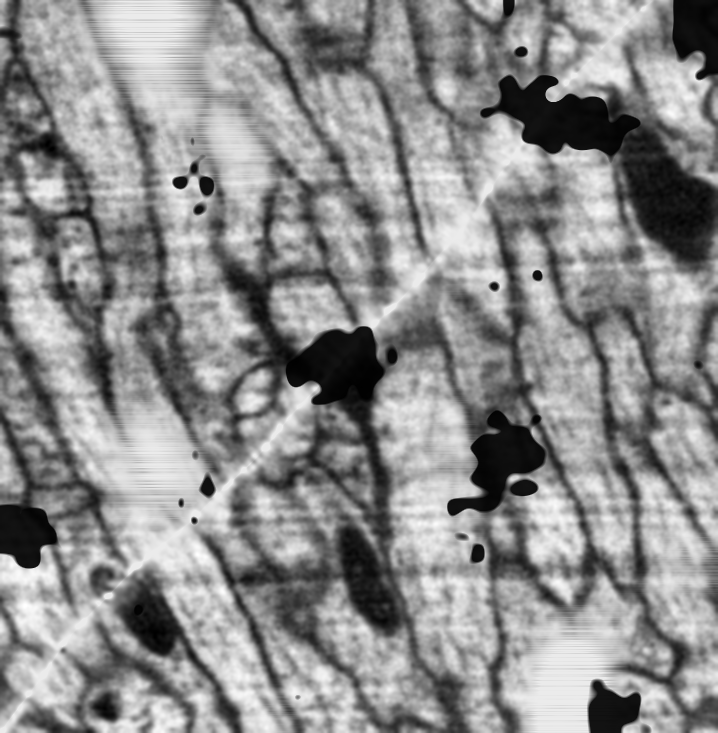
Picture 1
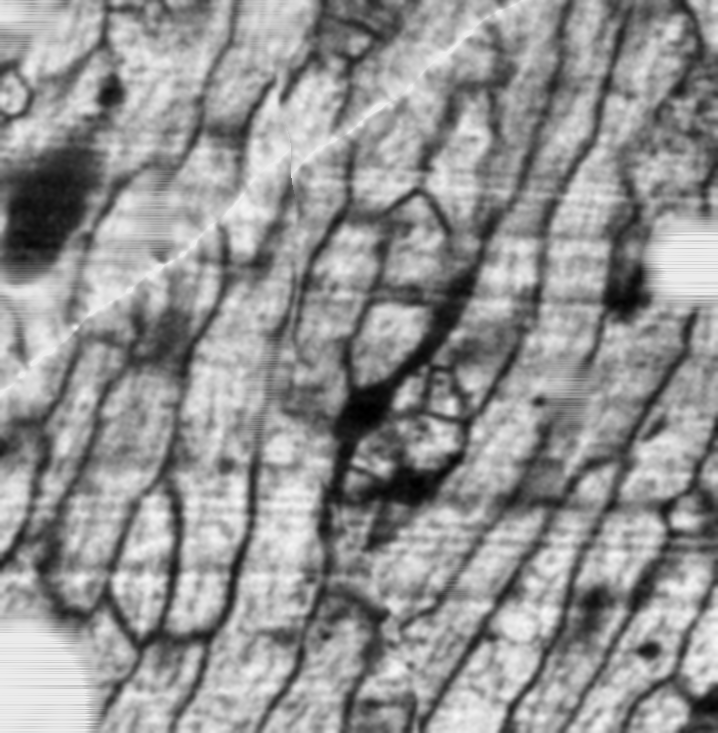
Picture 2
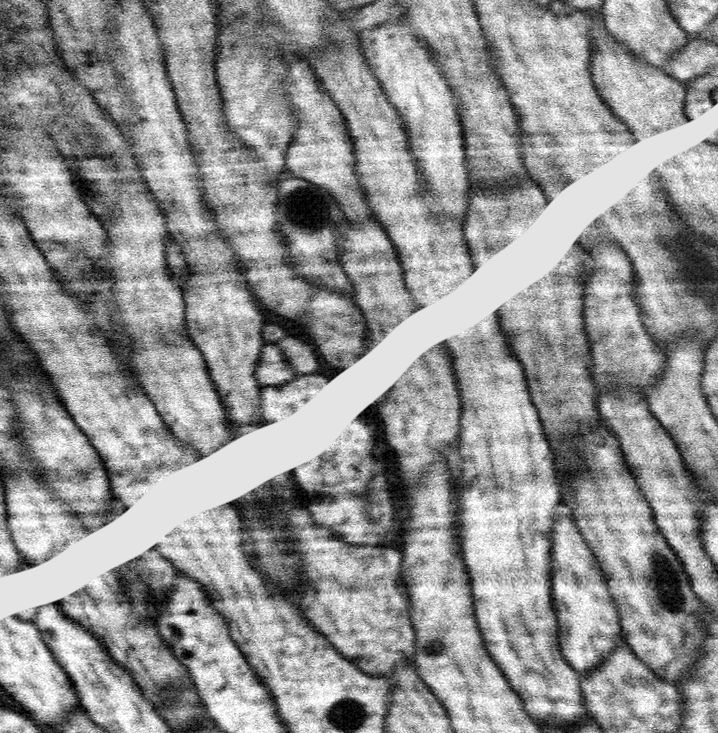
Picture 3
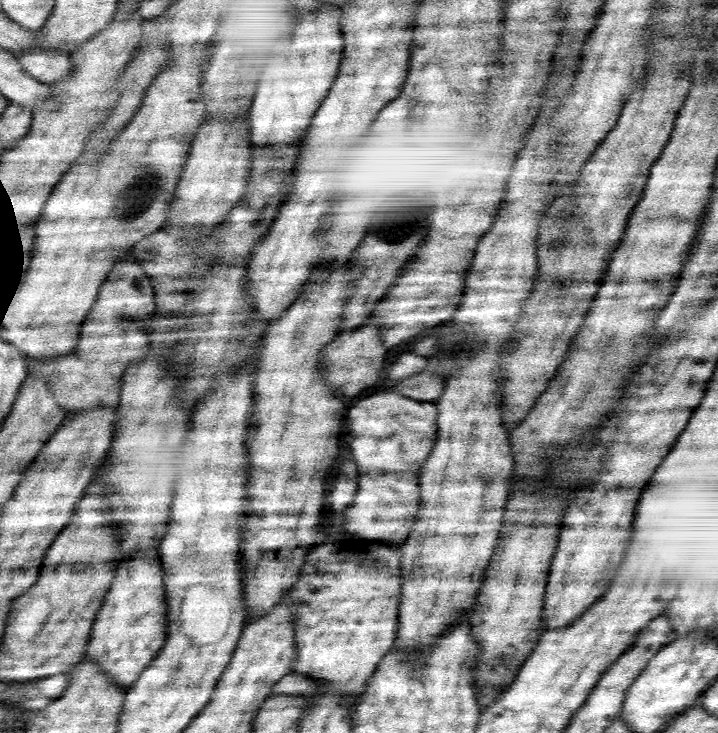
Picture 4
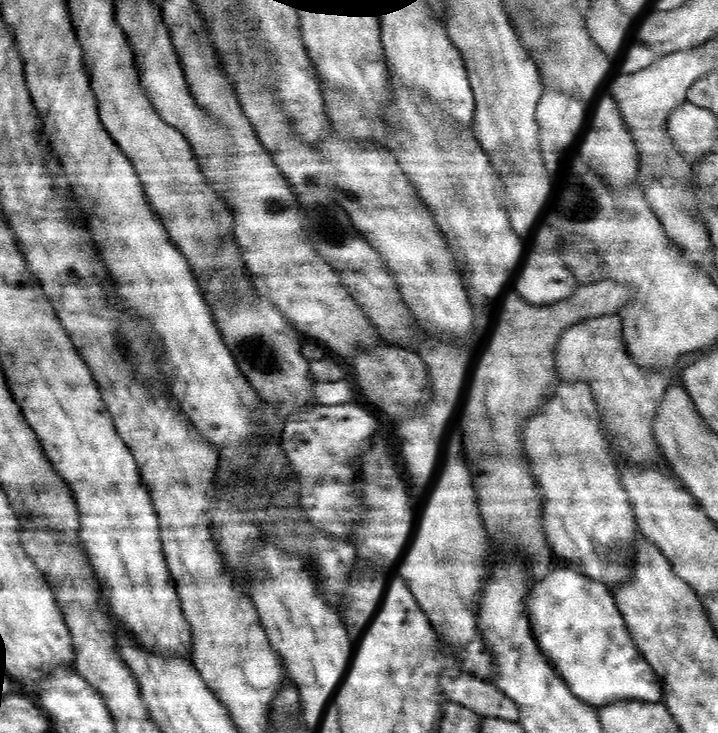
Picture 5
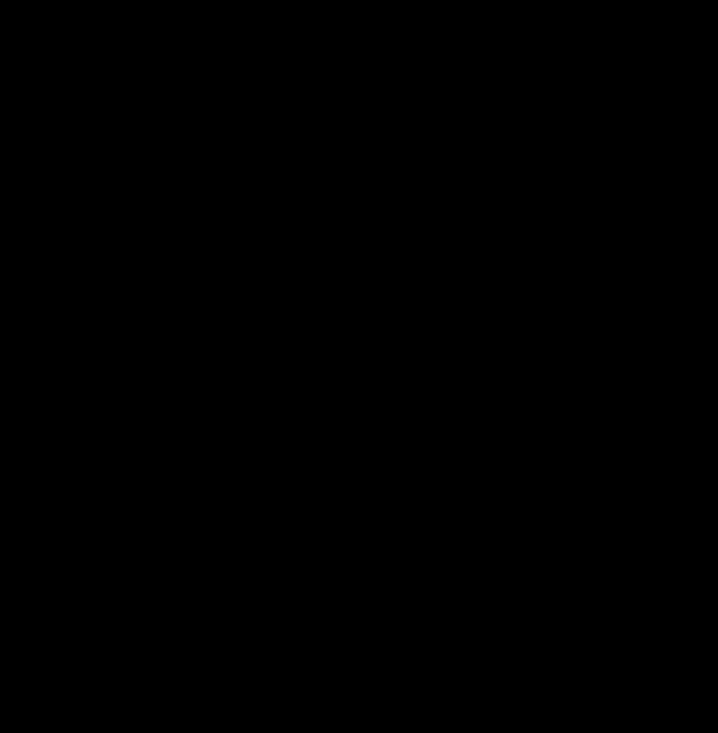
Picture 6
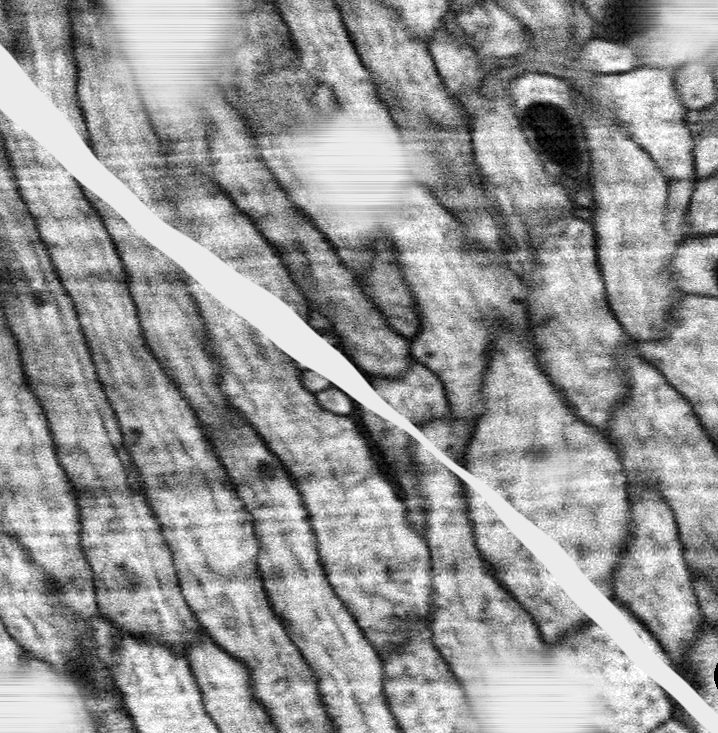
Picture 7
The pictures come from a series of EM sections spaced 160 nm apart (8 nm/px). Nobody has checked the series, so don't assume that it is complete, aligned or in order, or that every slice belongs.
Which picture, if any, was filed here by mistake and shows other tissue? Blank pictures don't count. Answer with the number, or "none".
none

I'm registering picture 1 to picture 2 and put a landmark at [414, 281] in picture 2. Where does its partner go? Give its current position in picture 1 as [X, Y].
[294, 272]

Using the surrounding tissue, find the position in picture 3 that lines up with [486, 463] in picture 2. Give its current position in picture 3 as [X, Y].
[215, 429]

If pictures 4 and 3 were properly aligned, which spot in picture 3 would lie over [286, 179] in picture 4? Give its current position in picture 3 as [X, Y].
[423, 167]

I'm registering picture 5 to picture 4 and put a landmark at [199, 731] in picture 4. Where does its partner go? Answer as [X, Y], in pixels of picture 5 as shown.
[509, 727]

